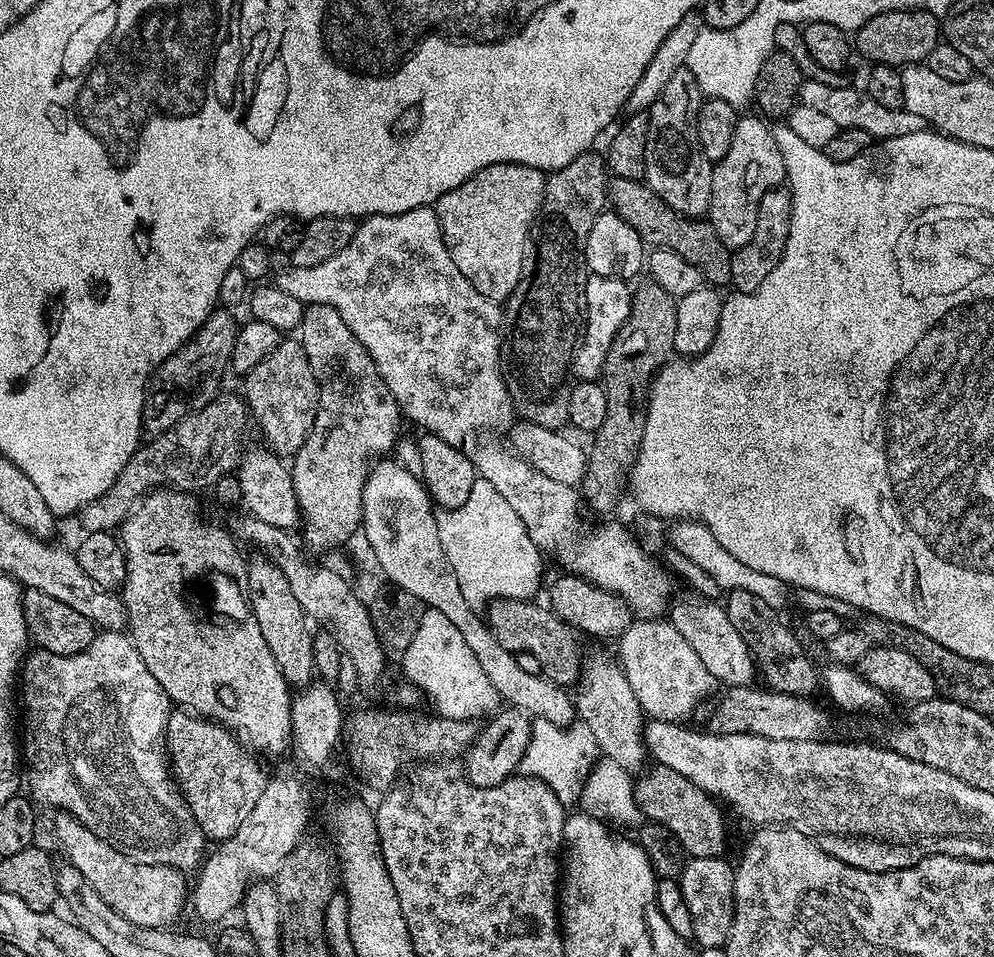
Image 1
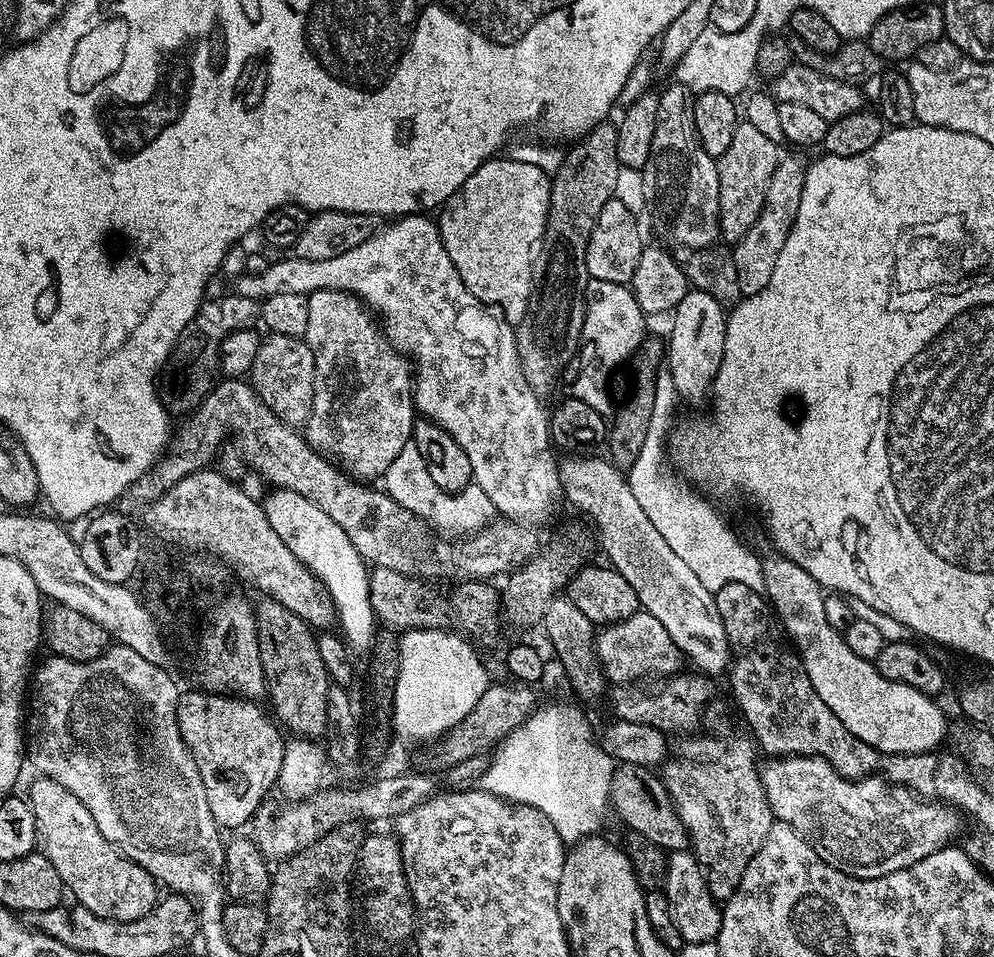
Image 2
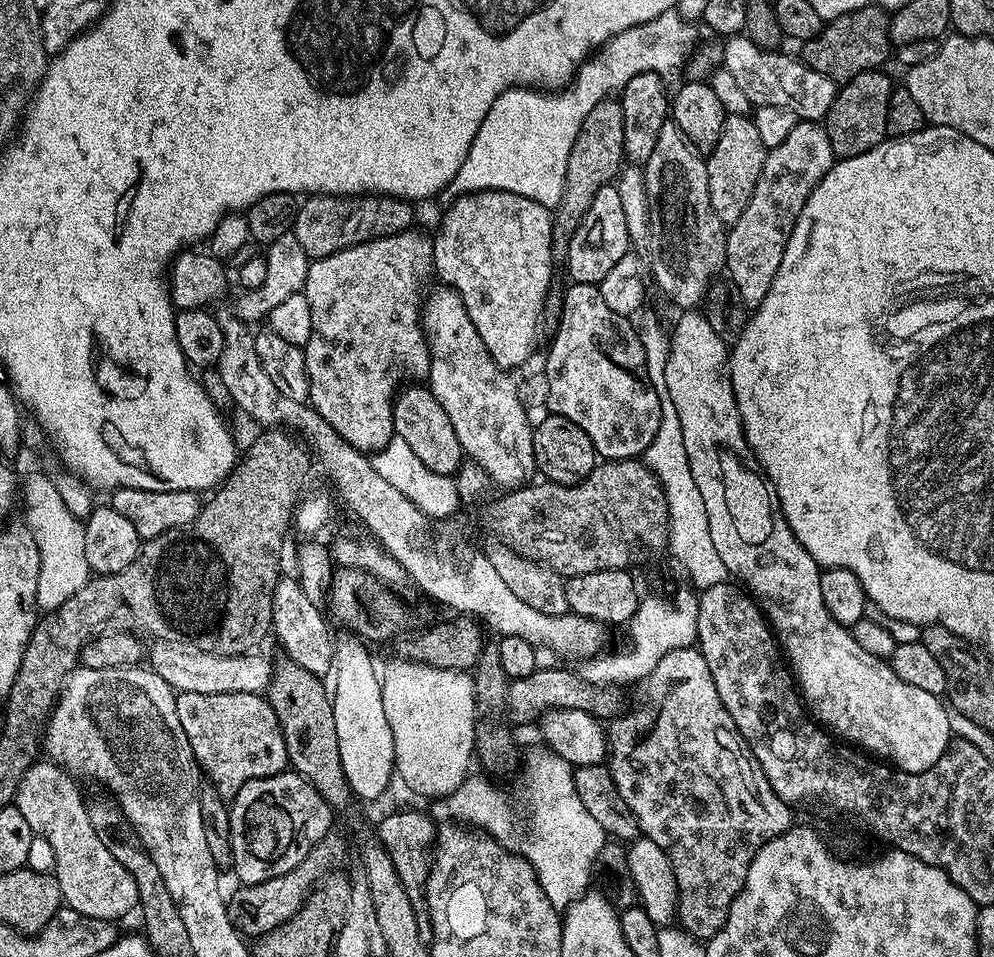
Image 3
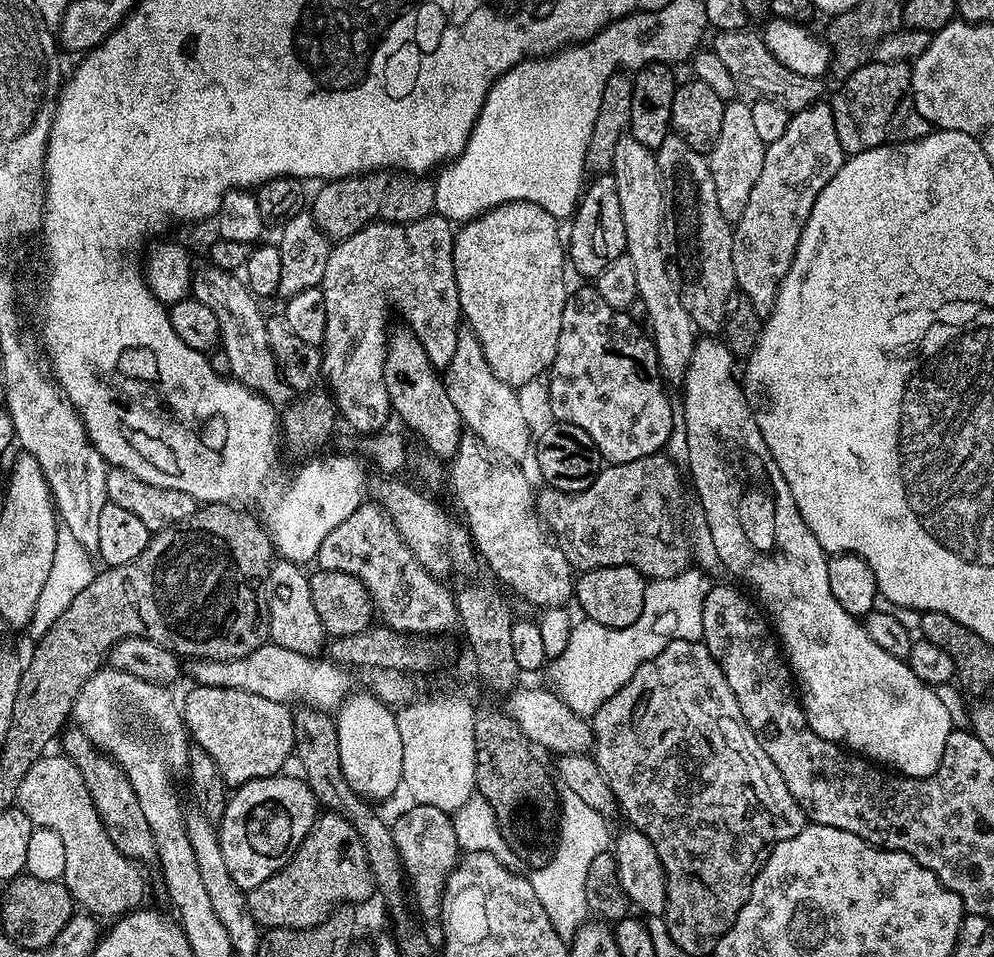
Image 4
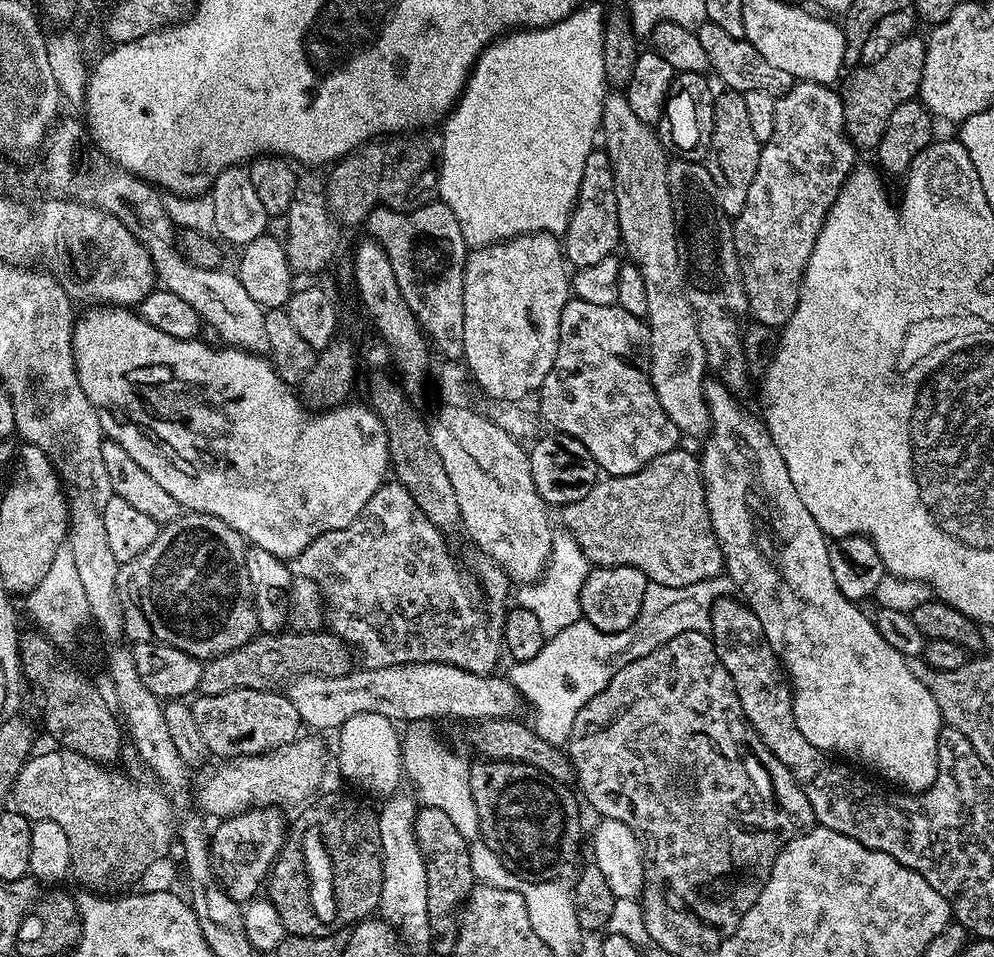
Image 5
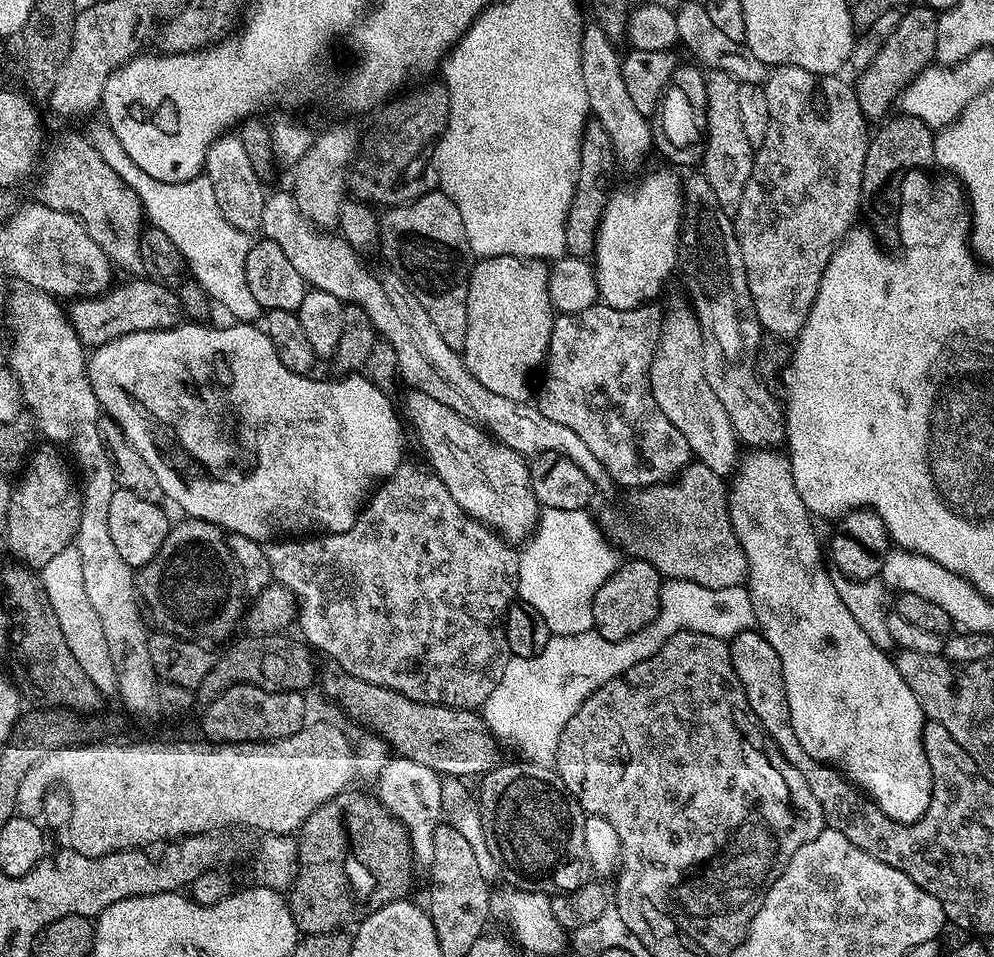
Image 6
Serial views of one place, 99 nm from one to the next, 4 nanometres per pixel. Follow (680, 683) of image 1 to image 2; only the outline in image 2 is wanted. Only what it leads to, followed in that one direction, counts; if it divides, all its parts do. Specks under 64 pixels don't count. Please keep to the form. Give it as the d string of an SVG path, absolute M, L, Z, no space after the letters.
M643 610L617 624L601 627L595 633L594 643L596 659L600 661L603 675L613 685L631 684L641 678L648 678L644 676L667 678L681 671L680 647L672 641L670 634L666 634L666 626L662 626L662 622L658 622L658 618Z

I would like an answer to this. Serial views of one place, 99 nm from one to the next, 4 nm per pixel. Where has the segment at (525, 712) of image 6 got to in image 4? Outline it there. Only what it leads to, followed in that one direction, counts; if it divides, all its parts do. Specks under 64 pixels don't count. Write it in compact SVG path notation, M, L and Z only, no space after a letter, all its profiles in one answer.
M692 566L674 578L645 583L642 614L630 626L607 628L587 618L581 619L581 624L573 623L566 648L547 665L547 683L568 709L578 716L591 717L606 698L630 682L638 666L657 656L671 640L703 641L702 606L712 585L709 573Z

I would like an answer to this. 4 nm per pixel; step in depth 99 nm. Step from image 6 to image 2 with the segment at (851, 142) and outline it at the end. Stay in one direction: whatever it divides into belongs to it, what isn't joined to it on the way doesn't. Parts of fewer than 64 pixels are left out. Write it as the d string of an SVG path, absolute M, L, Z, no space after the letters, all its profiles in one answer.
M785 155L778 162L774 174L770 174L762 210L754 226L750 226L750 230L746 230L744 237L731 249L734 270L738 270L738 290L741 297L758 294L758 290L762 290L774 274L778 254L782 254L782 246L786 246L786 238L790 238L794 218L798 218L798 202L802 202L805 167L805 161L800 161L796 156Z

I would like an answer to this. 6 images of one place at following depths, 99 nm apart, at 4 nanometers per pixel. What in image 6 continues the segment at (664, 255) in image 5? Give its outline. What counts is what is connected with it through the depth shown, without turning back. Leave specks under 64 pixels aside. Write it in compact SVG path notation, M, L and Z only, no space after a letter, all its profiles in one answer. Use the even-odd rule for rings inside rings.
M594 22L585 27L580 43L582 54L582 82L586 85L588 112L610 134L617 161L628 168L636 168L654 148L654 128L649 117L638 114L630 94L626 91L626 78L622 78L622 56L616 53L613 40ZM687 303L676 304L672 309L663 313L664 321L660 327L658 350L654 354L654 362L650 366L650 390L654 394L654 402L658 402L658 410L674 422L674 426L682 433L682 438L690 446L693 457L699 463L710 466L714 474L728 478L736 471L738 457L742 448L736 438L736 431L730 422L730 414L718 402L714 390L710 390L710 382L706 382L706 362L704 361L704 335L695 312Z

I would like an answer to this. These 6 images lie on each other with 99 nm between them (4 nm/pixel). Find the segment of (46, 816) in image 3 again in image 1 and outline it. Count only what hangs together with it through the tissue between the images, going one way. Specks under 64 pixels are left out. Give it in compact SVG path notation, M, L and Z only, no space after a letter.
M57 811L52 820L52 832L64 851L63 859L72 864L82 874L86 882L98 892L98 898L106 902L122 918L143 928L168 928L171 920L186 908L186 893L190 884L184 881L185 873L179 868L158 866L157 864L138 864L129 860L114 846L107 844L98 834L94 834L78 823L69 812Z

